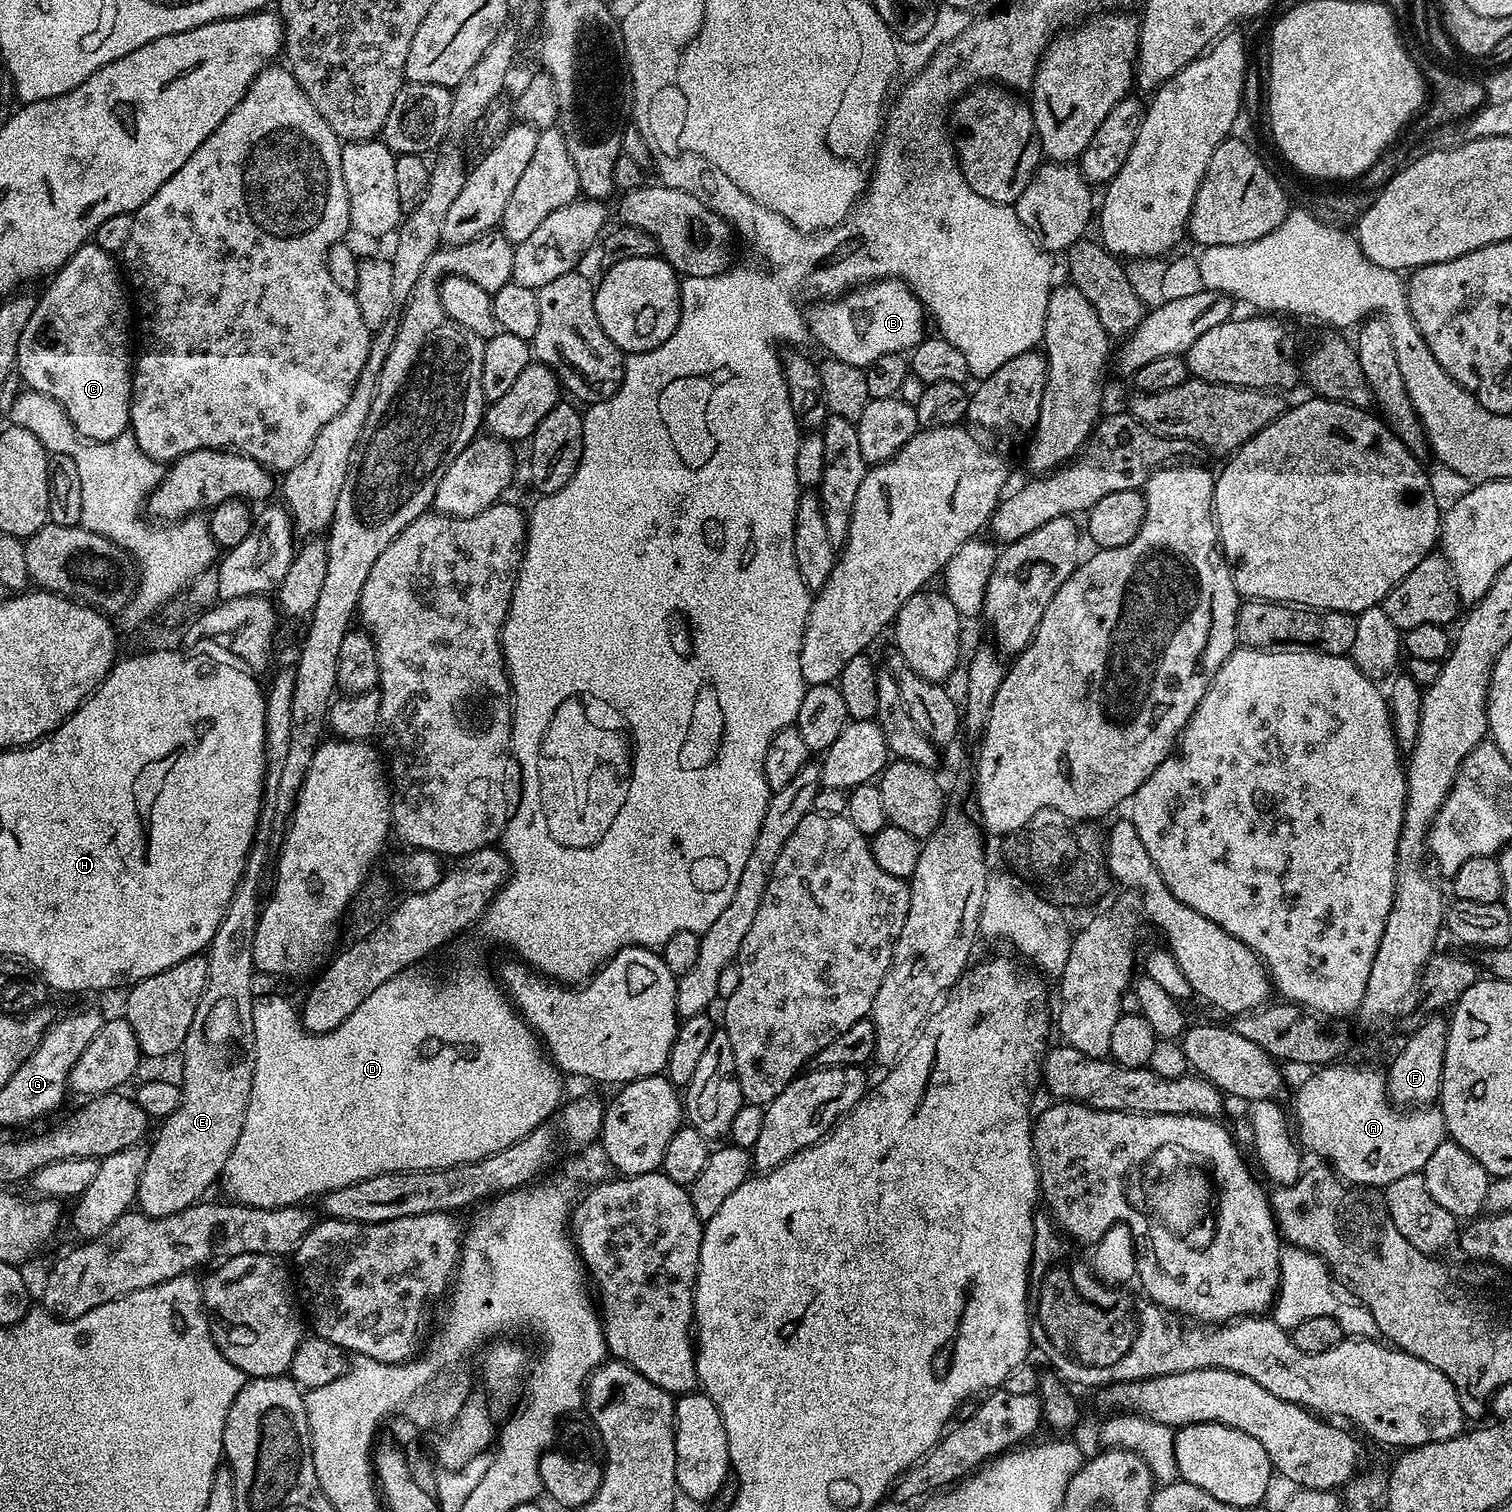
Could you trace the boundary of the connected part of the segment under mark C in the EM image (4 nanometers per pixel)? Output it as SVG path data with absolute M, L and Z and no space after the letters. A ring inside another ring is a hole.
M95 242L83 244L73 256L64 263L59 272L55 273L47 281L48 289L39 293L34 314L30 314L30 322L26 322L26 330L22 330L22 342L18 342L18 358L16 359L16 370L20 372L23 383L33 392L41 392L54 402L58 402L66 410L70 422L76 428L77 436L89 441L113 440L122 433L129 431L128 415L132 405L132 373L134 371L133 353L128 353L128 312L130 316L130 296L126 291L125 281L122 279L118 260L113 253L99 248Z

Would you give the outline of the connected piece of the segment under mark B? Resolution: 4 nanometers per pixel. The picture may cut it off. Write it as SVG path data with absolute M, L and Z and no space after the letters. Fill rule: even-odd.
M893 278L874 280L835 298L821 299L807 309L806 319L811 339L816 339L831 359L862 369L887 352L915 348L926 336L924 305L903 280Z

